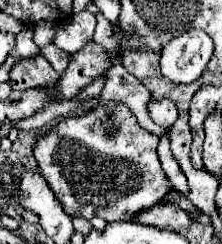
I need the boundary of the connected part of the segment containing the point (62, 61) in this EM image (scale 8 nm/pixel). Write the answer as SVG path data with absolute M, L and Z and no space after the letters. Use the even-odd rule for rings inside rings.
M52 43L46 45L46 47L42 47L40 53L50 61L50 65L52 65L60 75L62 75L62 71L66 71L66 67L68 67L68 63L70 63L70 55L68 55L68 53L60 51L60 49L54 47Z

